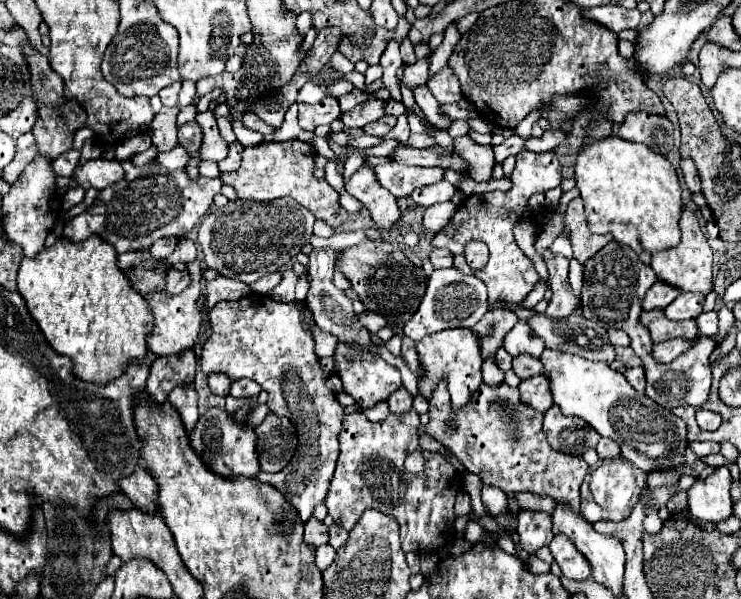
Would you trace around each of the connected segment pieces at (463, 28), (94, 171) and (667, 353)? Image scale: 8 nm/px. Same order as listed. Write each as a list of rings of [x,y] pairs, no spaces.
[[[473,12],[461,17],[461,19],[457,19],[455,23],[457,23],[459,33],[461,33],[461,35],[463,35],[463,33],[467,33],[467,31],[469,31],[469,29],[471,29],[471,27],[477,22],[479,15],[479,13]]]
[[[93,159],[85,165],[79,165],[73,173],[73,179],[83,189],[105,189],[125,177],[125,171],[119,161],[107,161],[107,159]]]
[[[669,339],[669,341],[663,341],[663,343],[653,345],[651,357],[653,357],[657,363],[671,363],[671,361],[677,359],[679,355],[683,355],[689,347],[693,347],[693,343],[689,343],[689,341],[685,341],[685,339]]]

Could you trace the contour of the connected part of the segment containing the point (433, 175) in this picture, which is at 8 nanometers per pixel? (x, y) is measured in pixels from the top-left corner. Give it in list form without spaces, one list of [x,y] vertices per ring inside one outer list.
[[[383,163],[373,167],[377,181],[395,197],[407,197],[413,189],[443,179],[443,169],[437,167],[409,167],[397,163]]]

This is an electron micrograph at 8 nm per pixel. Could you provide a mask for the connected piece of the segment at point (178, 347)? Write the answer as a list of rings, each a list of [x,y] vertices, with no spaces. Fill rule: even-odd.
[[[198,259],[187,265],[187,269],[191,272],[192,283],[181,293],[181,295],[173,295],[169,297],[167,293],[153,293],[153,297],[145,297],[155,325],[153,325],[153,333],[149,335],[149,351],[155,353],[157,357],[169,357],[169,355],[179,355],[187,349],[191,349],[199,337],[199,329],[201,329],[201,313],[197,311],[197,297],[201,295],[201,263]]]

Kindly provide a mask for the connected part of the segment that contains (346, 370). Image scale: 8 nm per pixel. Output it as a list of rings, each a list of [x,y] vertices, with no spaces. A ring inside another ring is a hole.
[[[339,343],[335,351],[335,367],[337,367],[337,375],[343,381],[343,391],[347,391],[361,409],[369,409],[375,407],[379,401],[387,401],[389,395],[401,387],[399,371],[387,365],[381,357],[361,347],[349,347],[345,343]]]

